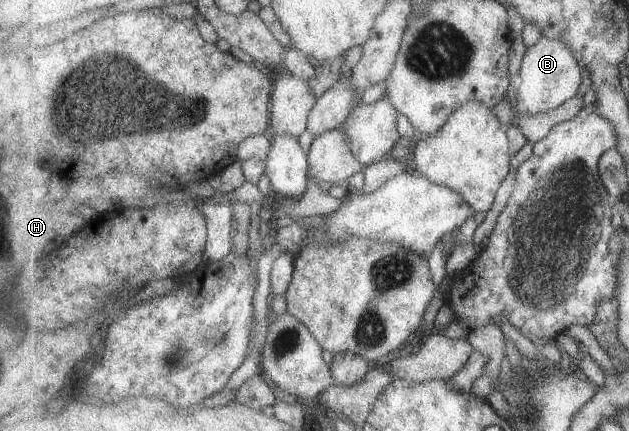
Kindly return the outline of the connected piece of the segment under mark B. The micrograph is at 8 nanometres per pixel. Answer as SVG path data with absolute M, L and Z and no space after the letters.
M542 36L542 39L535 46L527 49L526 55L522 62L519 80L516 82L518 87L517 93L517 113L536 115L537 113L547 112L562 105L568 99L573 98L580 85L582 85L583 67L579 64L574 52L563 41L553 40L549 37Z

